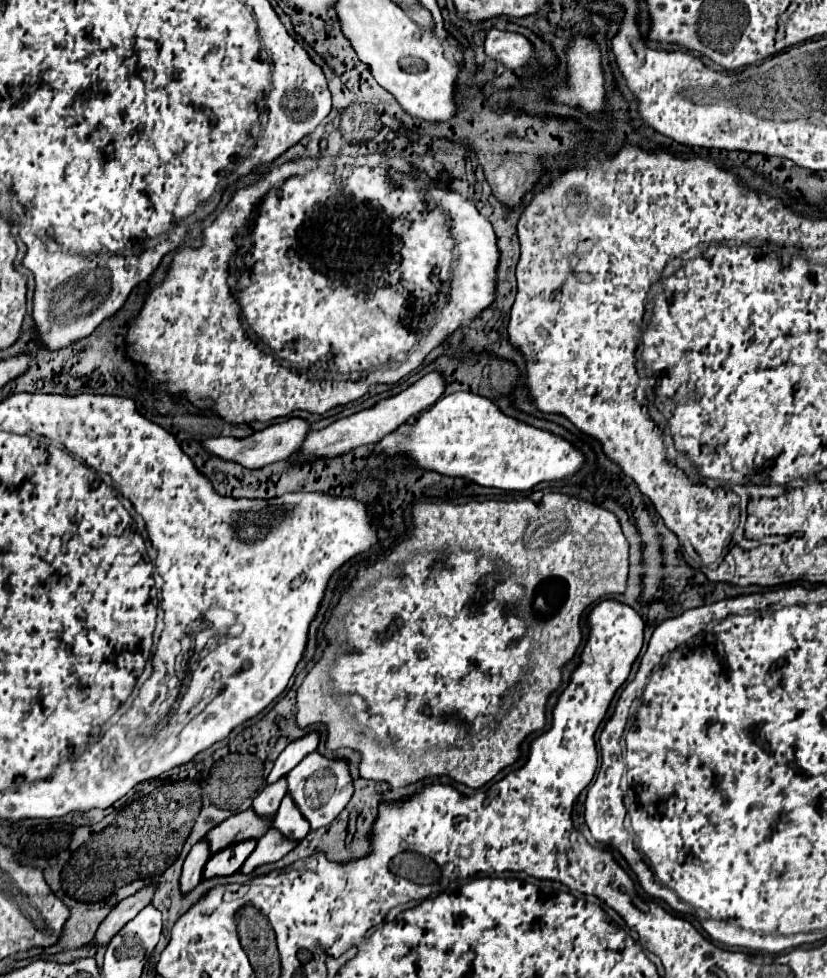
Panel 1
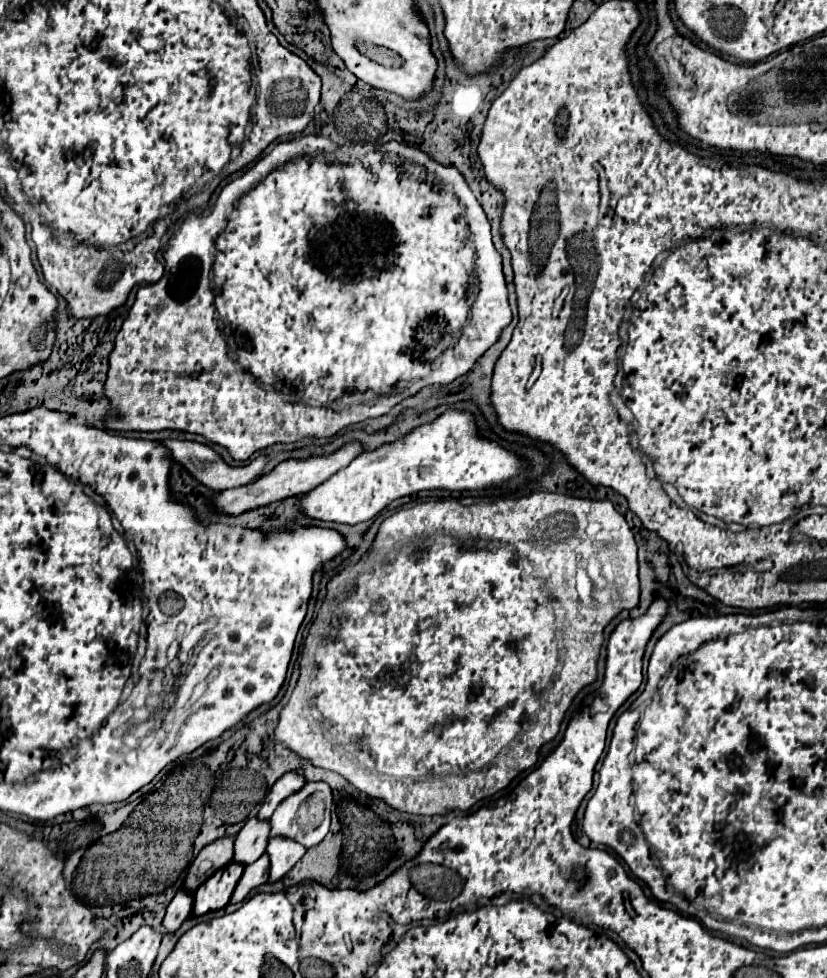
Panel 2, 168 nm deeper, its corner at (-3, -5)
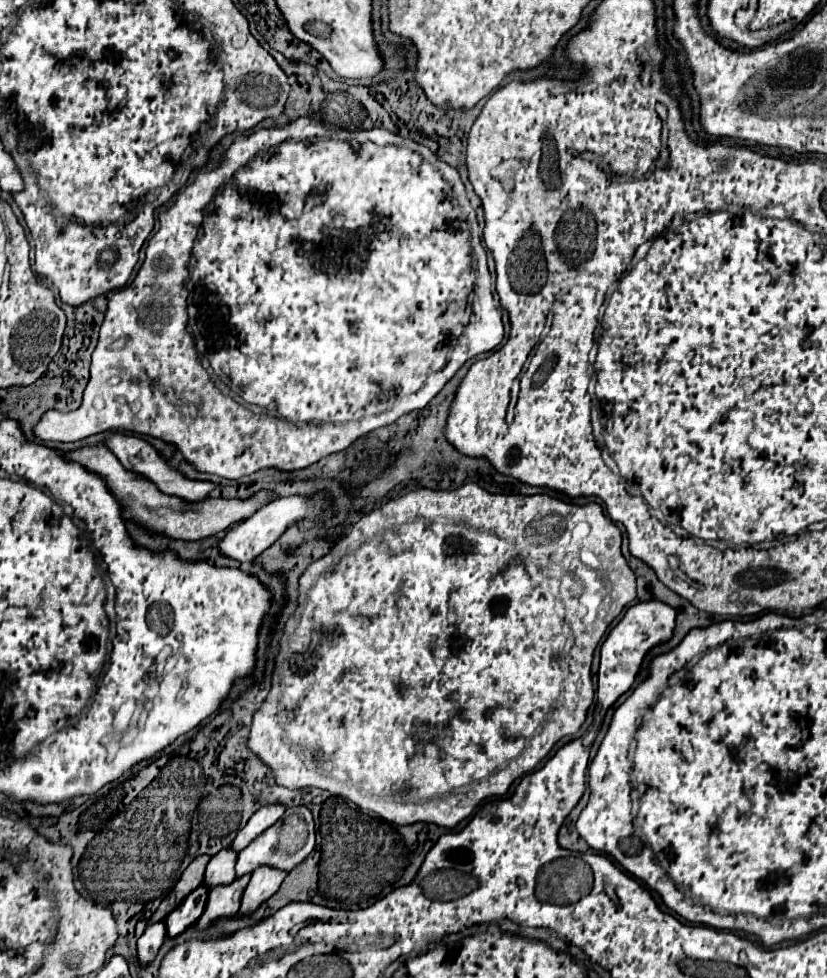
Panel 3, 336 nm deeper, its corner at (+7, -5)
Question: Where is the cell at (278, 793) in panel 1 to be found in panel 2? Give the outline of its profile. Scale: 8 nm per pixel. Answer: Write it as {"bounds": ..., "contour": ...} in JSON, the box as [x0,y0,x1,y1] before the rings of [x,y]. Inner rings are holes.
{"bounds":[234,818,268,864],"contour":[[[260,818],[248,820],[248,824],[238,832],[234,844],[236,844],[234,862],[240,862],[240,864],[256,862],[266,852],[268,820],[260,820]]]}

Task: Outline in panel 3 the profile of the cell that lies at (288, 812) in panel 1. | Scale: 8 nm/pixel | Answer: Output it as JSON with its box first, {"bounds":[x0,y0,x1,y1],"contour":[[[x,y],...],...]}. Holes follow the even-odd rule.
{"bounds":[240,866,286,916],"contour":[[[260,866],[242,896],[242,904],[240,904],[240,916],[250,916],[252,912],[256,912],[260,908],[262,902],[266,902],[270,896],[274,896],[274,892],[280,888],[282,880],[286,878],[286,872],[282,870],[274,870],[268,866]]]}

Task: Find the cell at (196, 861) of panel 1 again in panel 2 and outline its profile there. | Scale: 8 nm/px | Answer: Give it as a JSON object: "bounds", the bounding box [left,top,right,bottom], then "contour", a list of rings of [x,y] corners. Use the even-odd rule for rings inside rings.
{"bounds":[164,888,194,932],"contour":[[[180,888],[174,896],[174,900],[168,904],[168,912],[164,916],[164,932],[174,932],[180,928],[180,924],[192,914],[192,900],[194,896],[190,892],[184,892],[184,888]]]}

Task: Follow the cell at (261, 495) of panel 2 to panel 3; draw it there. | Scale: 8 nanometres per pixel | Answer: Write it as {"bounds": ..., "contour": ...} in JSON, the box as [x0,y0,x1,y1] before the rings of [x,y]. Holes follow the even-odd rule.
{"bounds":[64,446,272,540],"contour":[[[82,446],[70,452],[64,452],[66,460],[74,460],[76,464],[82,464],[84,468],[90,468],[90,472],[98,472],[106,480],[106,486],[118,500],[122,500],[122,512],[126,512],[126,520],[132,520],[134,524],[146,528],[152,534],[160,534],[174,540],[202,540],[216,532],[226,530],[228,526],[246,520],[252,516],[258,508],[268,504],[272,496],[268,492],[258,492],[256,496],[248,500],[224,500],[224,498],[206,498],[202,502],[184,502],[176,496],[166,496],[158,492],[158,488],[144,478],[138,478],[136,474],[130,474],[124,470],[124,466],[114,458],[106,446]]]}

